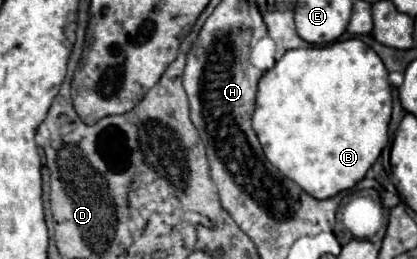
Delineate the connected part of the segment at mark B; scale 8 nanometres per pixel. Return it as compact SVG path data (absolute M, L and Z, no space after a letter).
M359 38L333 42L319 48L287 50L271 70L259 80L253 130L263 146L267 160L289 180L299 184L309 196L327 200L343 190L351 190L365 178L381 150L389 142L391 84L381 58Z

